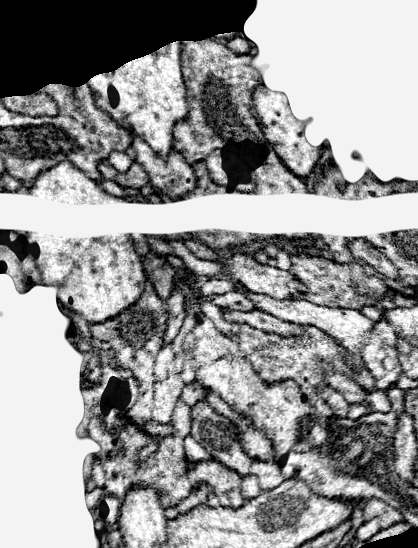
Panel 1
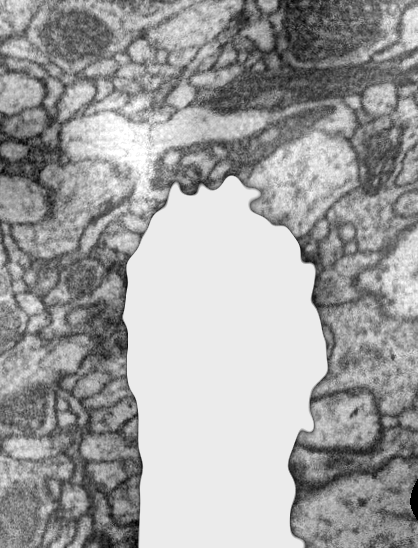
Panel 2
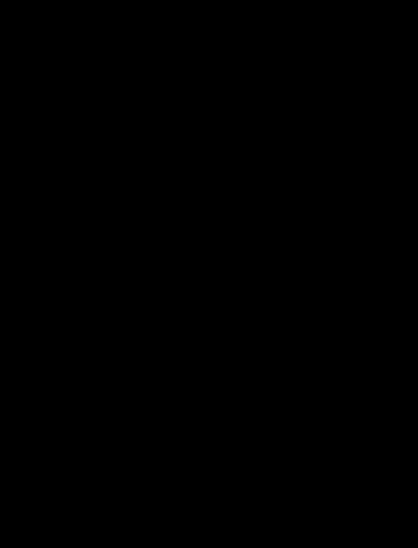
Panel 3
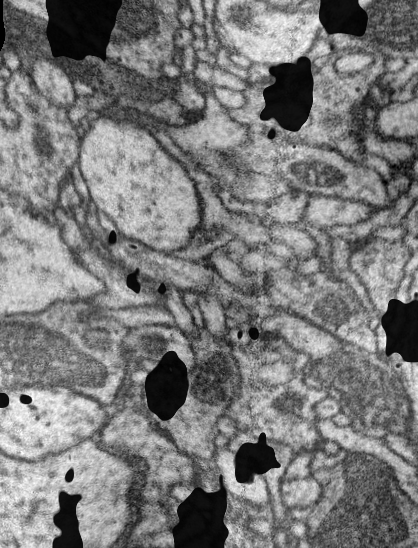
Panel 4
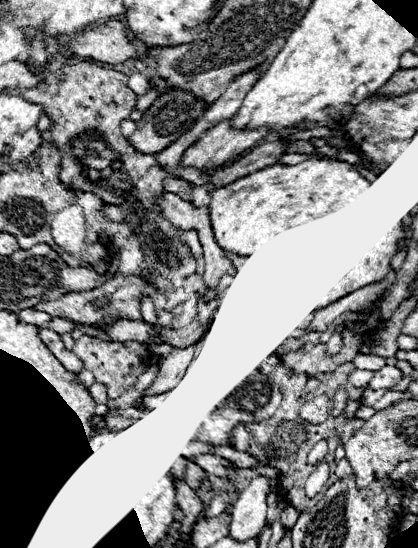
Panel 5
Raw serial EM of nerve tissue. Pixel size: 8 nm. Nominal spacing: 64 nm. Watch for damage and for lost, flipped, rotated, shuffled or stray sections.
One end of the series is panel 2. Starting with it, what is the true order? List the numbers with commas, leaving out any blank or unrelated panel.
2, 1, 4, 5

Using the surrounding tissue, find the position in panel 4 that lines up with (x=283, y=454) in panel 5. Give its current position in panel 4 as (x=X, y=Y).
(x=354, y=115)

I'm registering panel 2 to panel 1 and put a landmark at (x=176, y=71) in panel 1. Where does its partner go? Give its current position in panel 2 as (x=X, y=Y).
(x=417, y=320)

